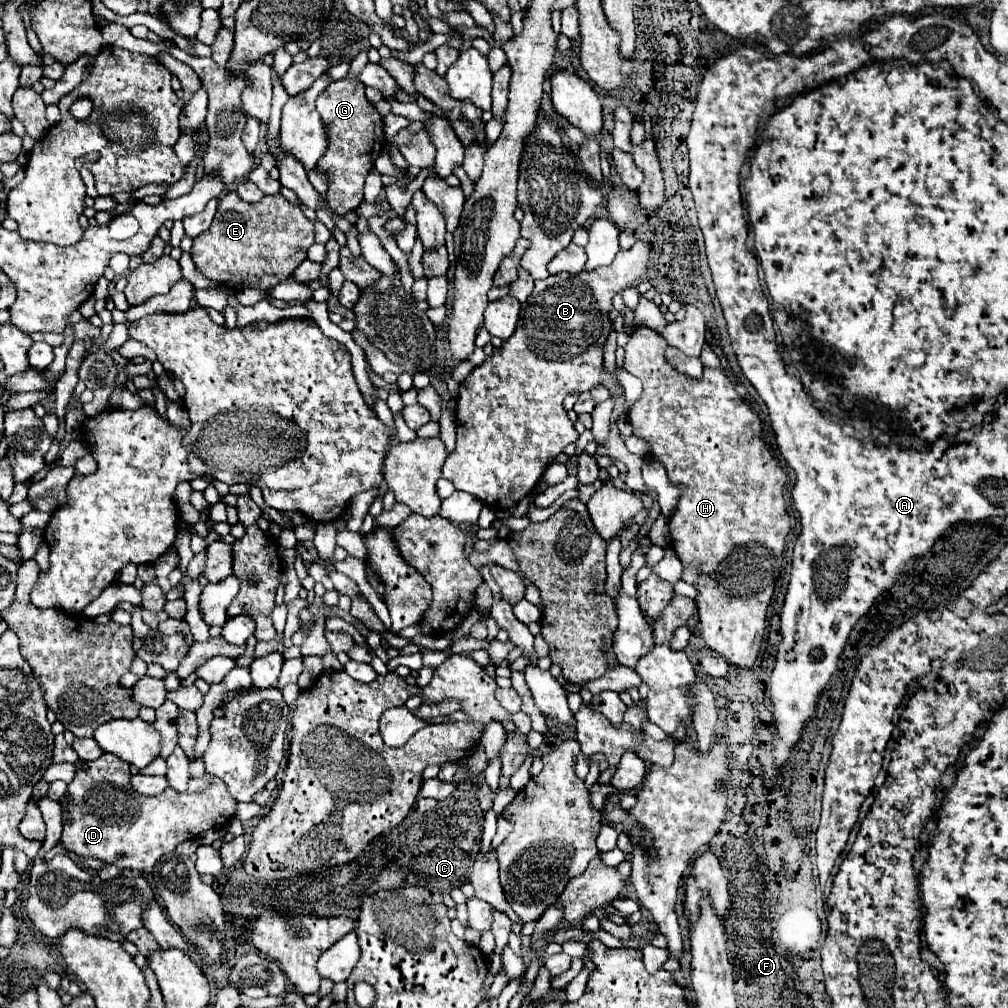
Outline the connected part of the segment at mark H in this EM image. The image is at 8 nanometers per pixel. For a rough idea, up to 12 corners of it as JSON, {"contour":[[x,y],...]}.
{"contour":[[636,327],[628,421],[672,485],[704,645],[750,669],[786,473],[720,369]]}

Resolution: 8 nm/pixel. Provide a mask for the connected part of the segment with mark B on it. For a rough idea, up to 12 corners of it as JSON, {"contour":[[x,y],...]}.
{"contour":[[608,267],[536,281],[514,335],[460,383],[444,477],[490,507],[534,491],[600,383]]}

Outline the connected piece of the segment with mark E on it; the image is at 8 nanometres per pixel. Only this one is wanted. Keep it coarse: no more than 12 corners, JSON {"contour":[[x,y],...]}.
{"contour":[[282,193],[220,197],[190,255],[206,279],[268,293],[312,221]]}

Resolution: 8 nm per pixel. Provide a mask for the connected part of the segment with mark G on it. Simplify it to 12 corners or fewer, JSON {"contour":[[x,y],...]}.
{"contour":[[358,79],[316,103],[330,131],[318,161],[344,215],[384,149],[384,123]]}

